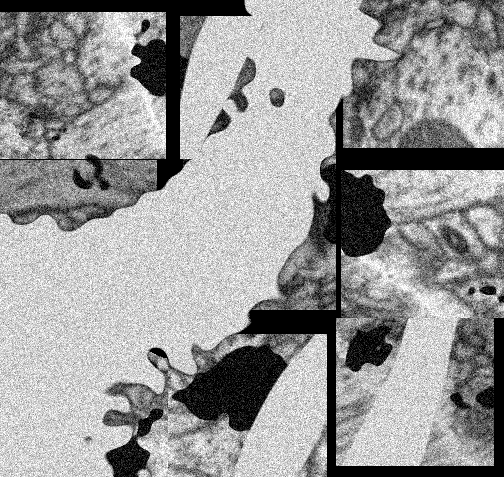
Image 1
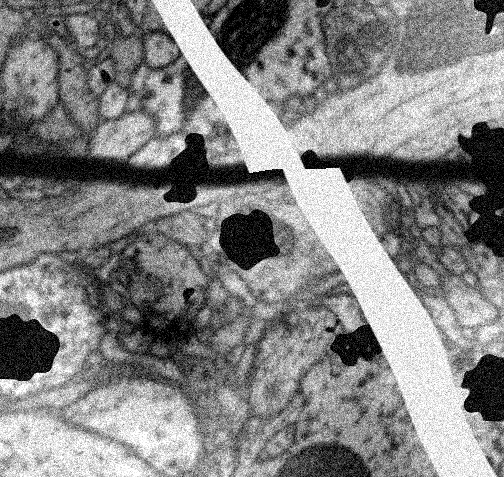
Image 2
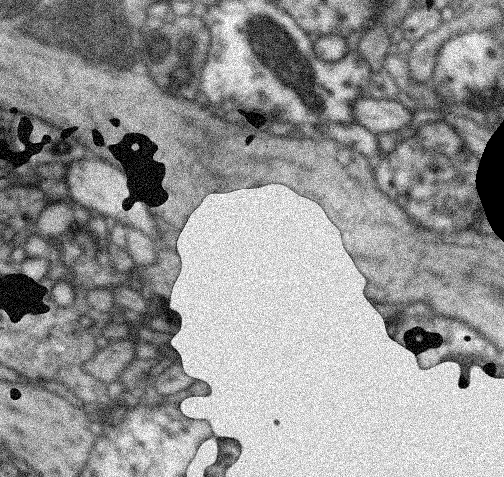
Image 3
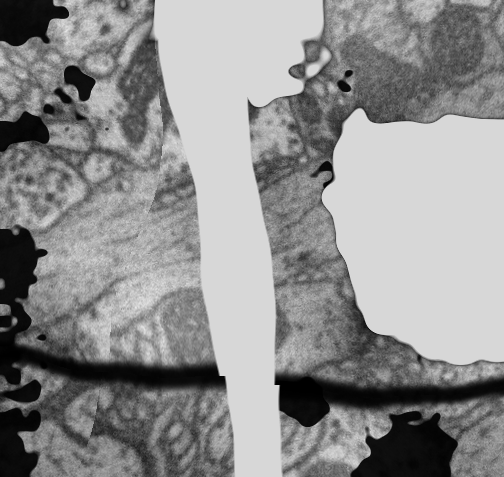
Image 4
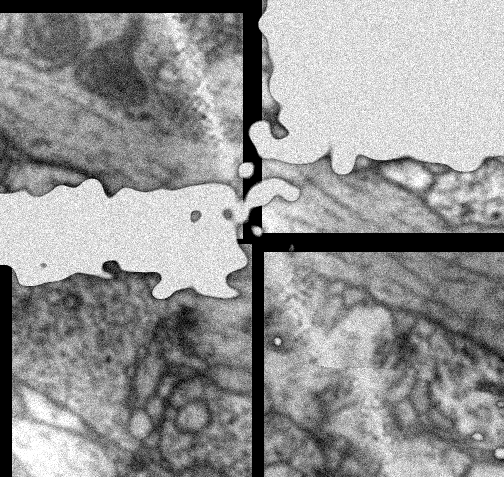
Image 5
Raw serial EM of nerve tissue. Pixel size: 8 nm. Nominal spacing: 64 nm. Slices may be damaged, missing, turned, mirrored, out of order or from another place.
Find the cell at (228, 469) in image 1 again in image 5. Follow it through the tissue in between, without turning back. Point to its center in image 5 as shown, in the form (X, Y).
(417, 466)

